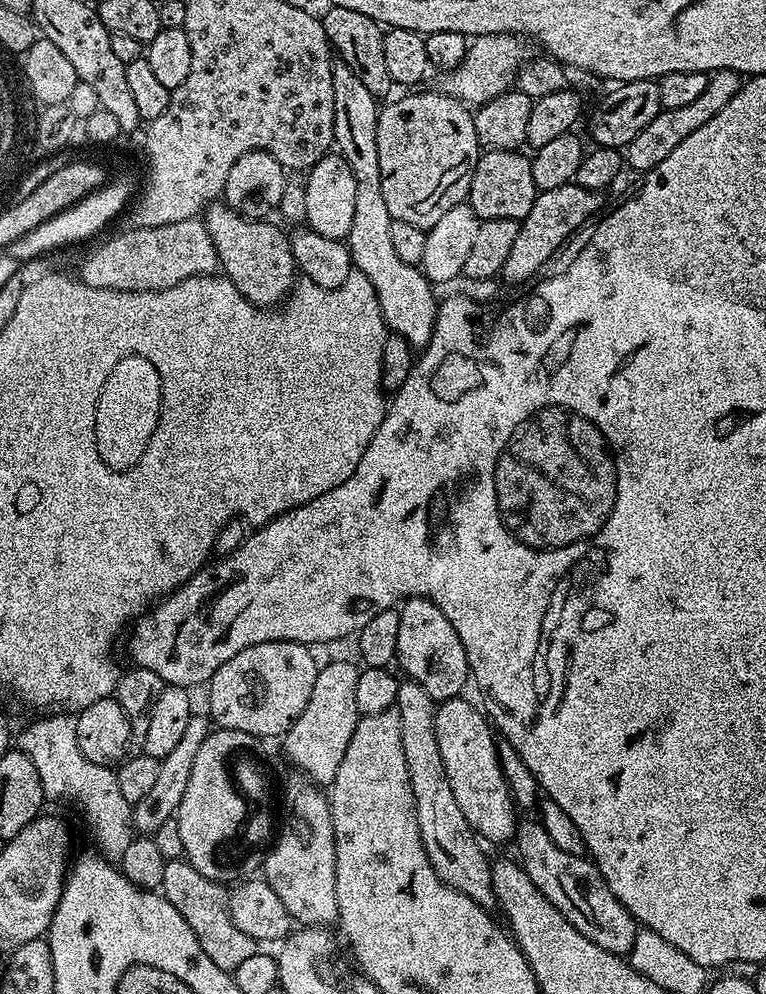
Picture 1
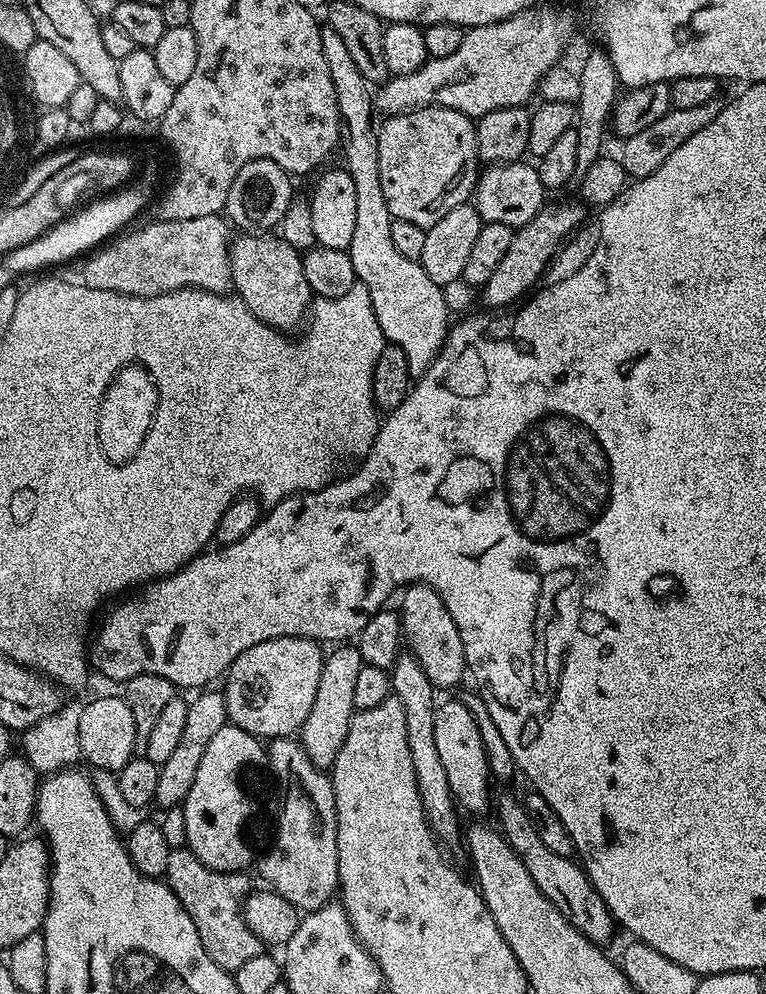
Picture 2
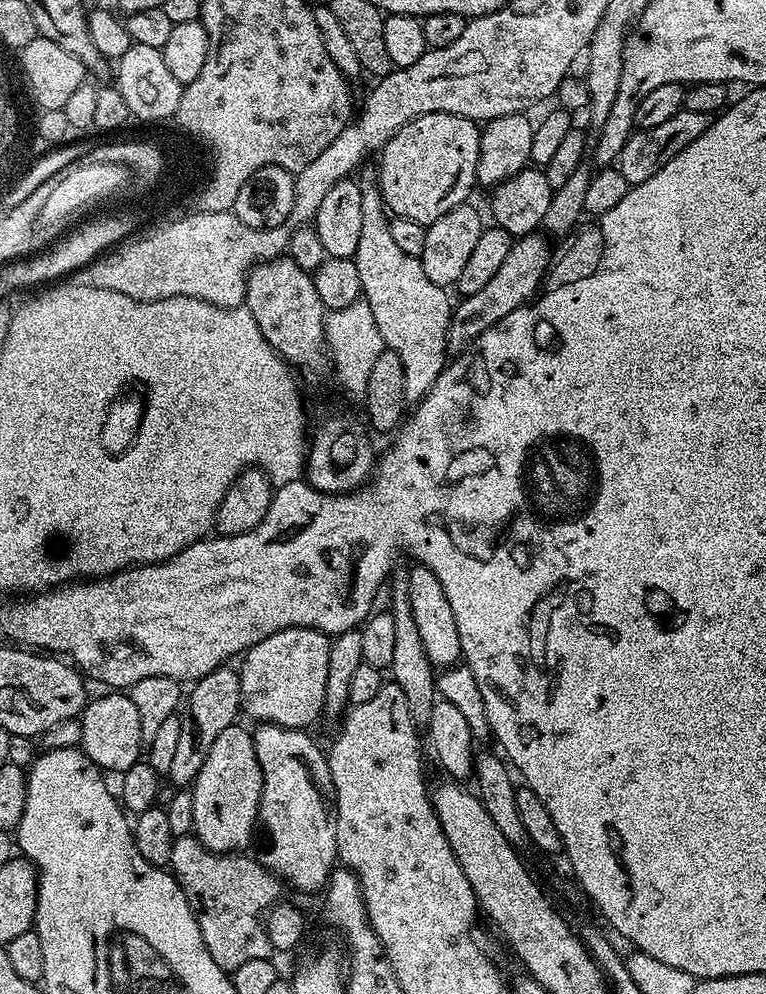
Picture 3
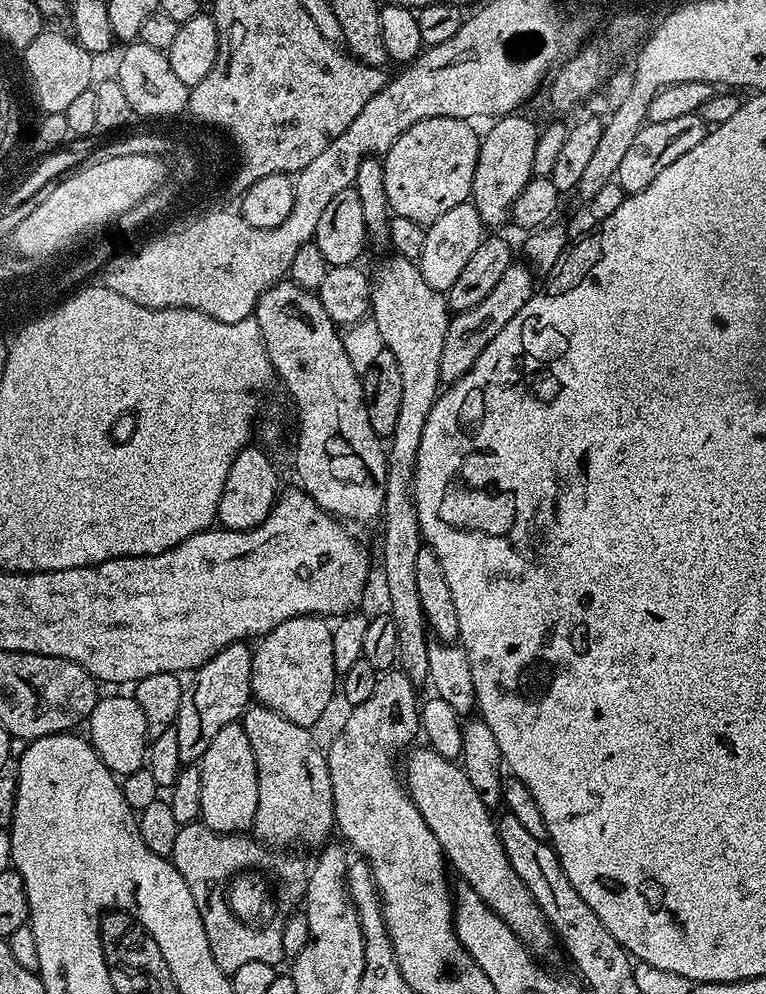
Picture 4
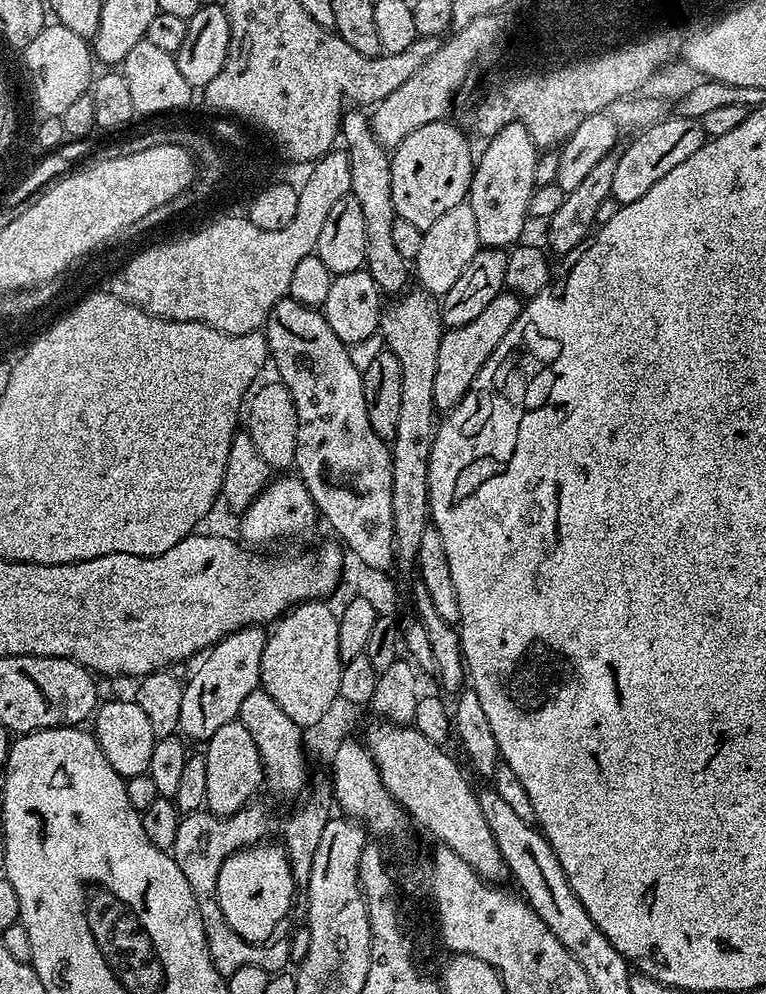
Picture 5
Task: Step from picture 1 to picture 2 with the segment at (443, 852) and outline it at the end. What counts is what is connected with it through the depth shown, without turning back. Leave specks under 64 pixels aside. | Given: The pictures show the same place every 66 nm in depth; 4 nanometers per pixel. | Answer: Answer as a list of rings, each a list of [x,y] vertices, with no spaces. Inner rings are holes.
[[[402,654],[392,663],[392,695],[402,702],[402,711],[406,714],[406,742],[410,742],[410,758],[414,762],[414,778],[418,778],[418,794],[422,798],[422,806],[426,810],[428,825],[432,828],[436,839],[445,845],[461,839],[462,828],[456,821],[458,805],[452,797],[450,782],[446,782],[446,769],[438,755],[438,745],[434,742],[434,714],[438,703],[437,689],[426,678],[426,670],[422,670],[420,661],[411,654]]]

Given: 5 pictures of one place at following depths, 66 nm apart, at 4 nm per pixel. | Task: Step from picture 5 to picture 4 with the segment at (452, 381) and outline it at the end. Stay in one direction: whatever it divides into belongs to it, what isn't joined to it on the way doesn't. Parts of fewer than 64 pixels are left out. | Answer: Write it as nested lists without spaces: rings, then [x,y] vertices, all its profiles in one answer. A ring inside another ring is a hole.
[[[513,262],[506,270],[506,274],[502,274],[502,278],[495,284],[494,290],[490,290],[490,294],[486,294],[486,298],[482,298],[478,306],[465,312],[455,313],[449,319],[446,342],[442,346],[441,381],[457,380],[471,370],[478,354],[486,350],[486,346],[498,334],[498,330],[502,330],[502,326],[506,326],[506,322],[510,322],[510,318],[514,318],[514,314],[518,314],[522,306],[526,306],[534,291],[532,283],[534,277],[528,265],[523,262]]]

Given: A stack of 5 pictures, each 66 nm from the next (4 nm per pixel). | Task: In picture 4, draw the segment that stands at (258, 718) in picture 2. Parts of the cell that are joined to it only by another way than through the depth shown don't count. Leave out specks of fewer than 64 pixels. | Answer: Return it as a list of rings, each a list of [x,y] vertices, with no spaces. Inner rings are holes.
[[[295,616],[286,622],[282,622],[273,632],[268,633],[259,641],[260,645],[255,645],[252,654],[252,694],[255,703],[264,704],[267,708],[272,708],[278,714],[282,714],[282,718],[290,718],[290,722],[294,722],[298,726],[311,729],[312,724],[316,724],[324,716],[324,711],[332,704],[332,695],[338,692],[338,673],[334,666],[334,642],[332,641],[333,625],[329,623],[323,616]]]

